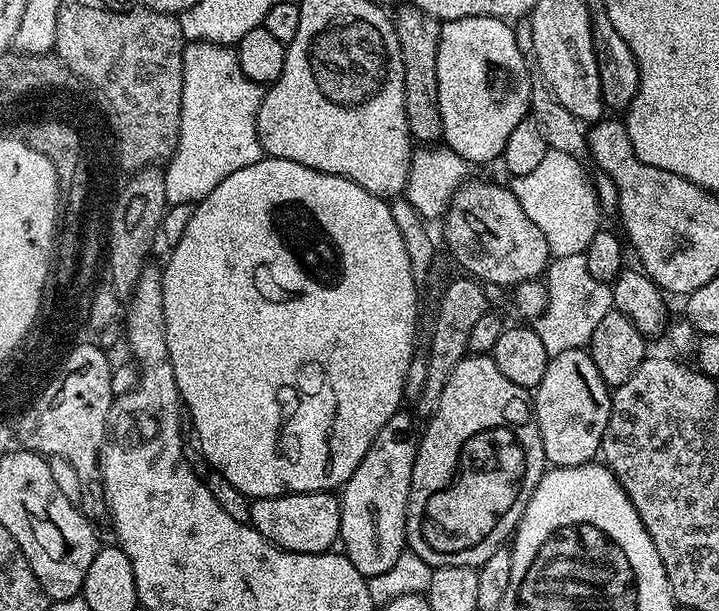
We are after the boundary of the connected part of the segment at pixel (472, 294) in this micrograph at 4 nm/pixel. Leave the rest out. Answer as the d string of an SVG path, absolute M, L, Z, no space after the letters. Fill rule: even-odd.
M463 279L449 282L448 289L441 294L440 305L436 308L436 325L432 328L432 341L426 345L428 354L426 382L420 395L414 400L417 417L420 415L421 418L427 418L434 414L434 410L438 406L438 398L442 398L442 390L446 386L454 366L458 366L458 362L468 352L470 329L473 328L474 322L478 322L478 318L482 318L484 312L489 311L490 304L483 292L485 289L475 279Z

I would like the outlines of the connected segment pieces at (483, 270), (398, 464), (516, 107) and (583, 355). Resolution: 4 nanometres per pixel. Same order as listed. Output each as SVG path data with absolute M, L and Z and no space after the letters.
M469 179L453 194L448 211L442 217L443 224L444 240L469 277L485 285L515 286L545 275L550 263L546 238L542 238L542 230L526 218L511 187Z
M407 411L395 412L378 430L370 450L358 462L354 474L339 493L340 498L340 538L339 543L342 547L343 555L347 556L350 562L354 562L354 570L361 572L365 578L371 578L382 574L382 570L390 570L394 562L406 550L406 514L408 513L408 495L410 494L410 482L412 481L412 471L416 461L416 446L418 443L417 433L412 433L413 417L406 414Z
M467 16L457 20L446 20L441 23L441 36L438 38L437 74L438 74L438 96L437 102L441 114L441 130L443 132L443 143L450 150L454 150L467 160L469 165L488 164L491 160L499 161L504 154L506 138L510 138L510 133L514 131L514 126L522 122L528 115L528 103L532 100L532 80L528 77L528 64L524 61L524 52L520 49L520 44L516 41L516 36L512 33L512 28L507 19L498 16Z
M578 348L551 357L542 382L534 390L534 415L545 461L554 468L593 463L602 434L606 434L611 409L612 392L602 374L598 374L598 366L594 366L589 352Z

